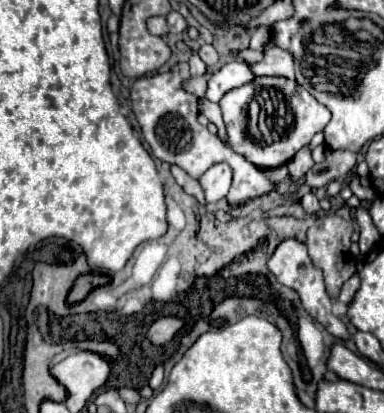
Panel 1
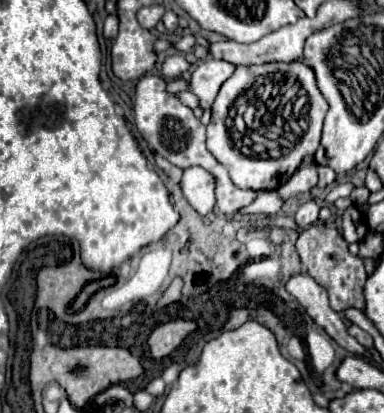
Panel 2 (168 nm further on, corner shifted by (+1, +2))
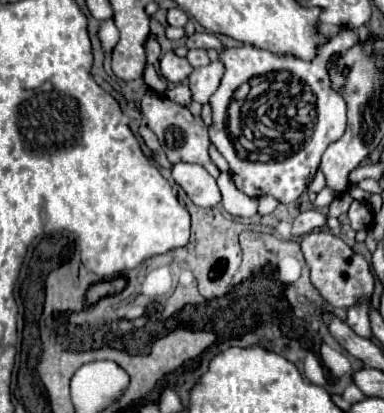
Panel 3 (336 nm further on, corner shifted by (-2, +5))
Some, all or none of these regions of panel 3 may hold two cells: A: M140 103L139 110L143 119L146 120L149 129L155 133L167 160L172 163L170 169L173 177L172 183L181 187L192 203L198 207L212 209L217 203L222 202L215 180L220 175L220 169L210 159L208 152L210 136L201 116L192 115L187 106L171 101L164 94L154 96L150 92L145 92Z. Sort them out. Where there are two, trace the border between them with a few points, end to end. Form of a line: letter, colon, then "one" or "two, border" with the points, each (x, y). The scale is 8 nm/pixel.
A: two, border (172, 165), (180, 161), (196, 162), (214, 178)

